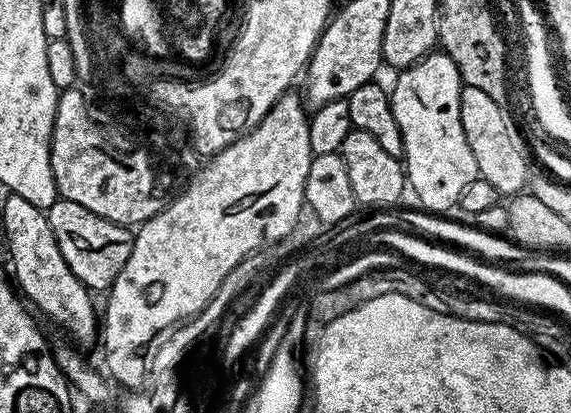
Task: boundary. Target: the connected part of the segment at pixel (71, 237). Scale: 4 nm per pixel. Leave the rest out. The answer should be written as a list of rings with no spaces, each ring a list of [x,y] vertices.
[[[58,199],[47,210],[51,231],[55,235],[55,243],[59,243],[59,251],[63,251],[63,259],[67,259],[67,267],[91,291],[108,290],[119,271],[131,259],[134,230],[128,225],[120,225],[111,219],[103,219],[87,207],[79,207],[79,203],[71,203]]]

